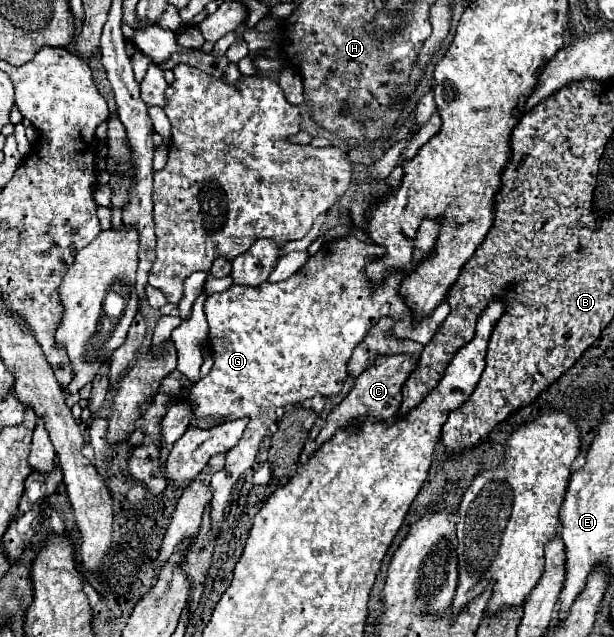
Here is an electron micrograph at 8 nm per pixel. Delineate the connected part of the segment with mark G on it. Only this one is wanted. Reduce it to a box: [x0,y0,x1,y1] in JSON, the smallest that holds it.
[188,234,450,536]

